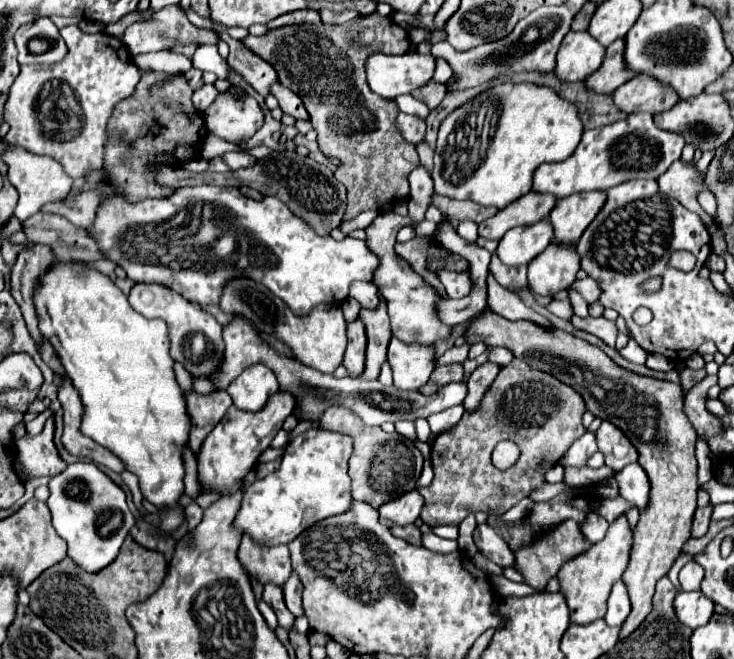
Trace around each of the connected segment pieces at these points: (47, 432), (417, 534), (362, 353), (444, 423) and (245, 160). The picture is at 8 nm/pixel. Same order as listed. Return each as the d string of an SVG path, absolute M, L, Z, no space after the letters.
M54 416L46 420L46 426L38 436L34 438L22 436L18 440L18 450L24 470L30 474L30 478L40 478L40 476L52 478L66 466L54 444Z
M412 524L412 526L396 526L396 528L392 528L392 534L404 538L406 542L410 542L414 546L422 544L422 532L418 530L416 524Z
M360 318L348 324L348 348L344 354L344 366L352 378L364 372L366 364L366 332Z
M452 406L448 410L442 410L442 412L436 412L436 414L430 414L428 416L428 424L432 428L434 434L440 434L448 428L452 428L464 414L464 406Z
M226 152L220 156L230 170L238 170L238 168L246 168L246 166L252 166L256 162L256 158L252 158L250 154L244 154L244 152Z

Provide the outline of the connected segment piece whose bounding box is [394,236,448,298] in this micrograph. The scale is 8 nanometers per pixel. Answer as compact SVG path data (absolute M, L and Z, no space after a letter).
M412 238L408 242L396 242L396 254L400 254L406 262L410 262L410 266L414 271L418 270L418 274L422 274L422 278L443 297L448 298L446 290L437 276L429 273L426 268L426 254L430 250L430 246L434 244L434 238Z

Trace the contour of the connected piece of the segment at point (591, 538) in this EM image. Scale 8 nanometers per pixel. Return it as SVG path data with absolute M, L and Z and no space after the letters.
M590 510L584 518L584 522L580 524L580 530L590 544L596 544L604 538L604 534L608 530L608 522L596 510Z

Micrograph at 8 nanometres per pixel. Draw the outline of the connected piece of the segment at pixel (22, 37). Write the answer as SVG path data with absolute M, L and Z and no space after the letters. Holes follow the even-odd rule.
M38 18L36 22L22 26L16 32L16 46L18 46L18 62L24 64L58 64L66 58L68 46L60 36L56 24L50 18ZM32 42L40 44L40 50L32 50Z

